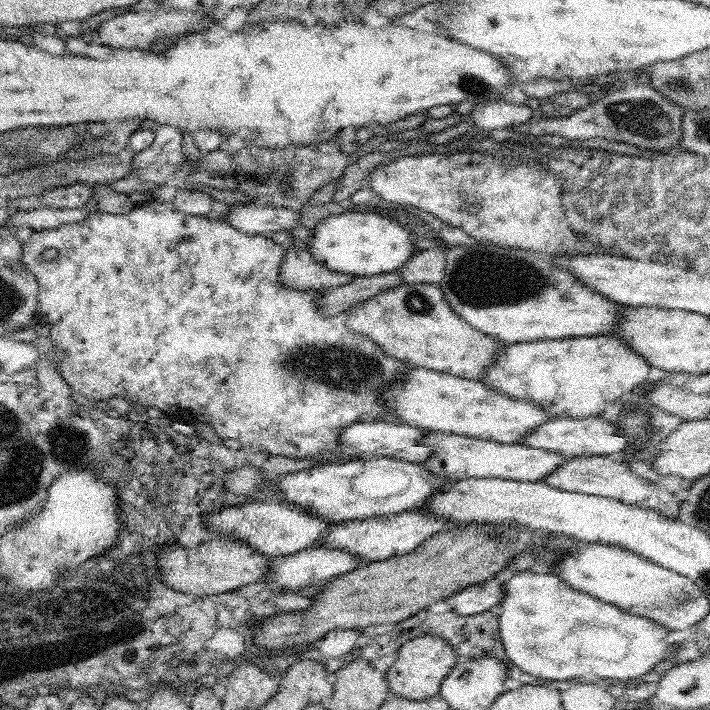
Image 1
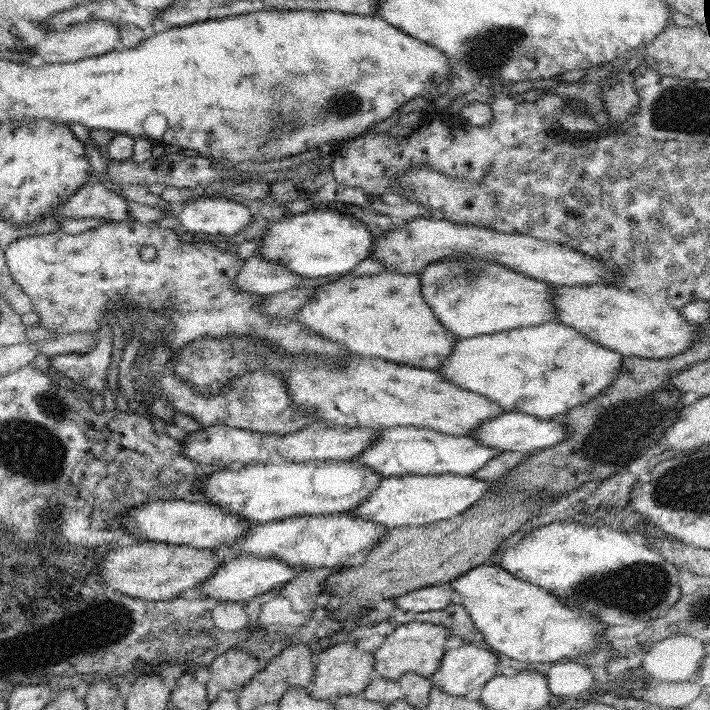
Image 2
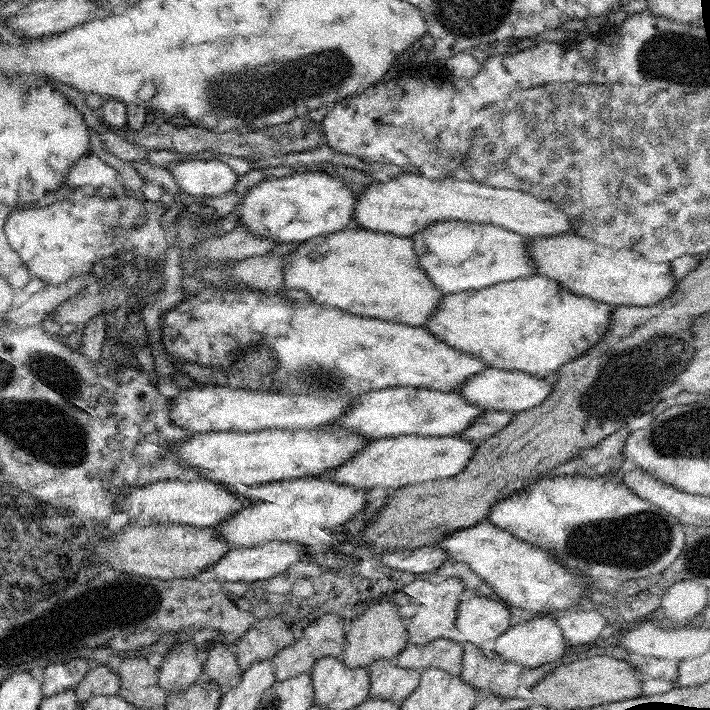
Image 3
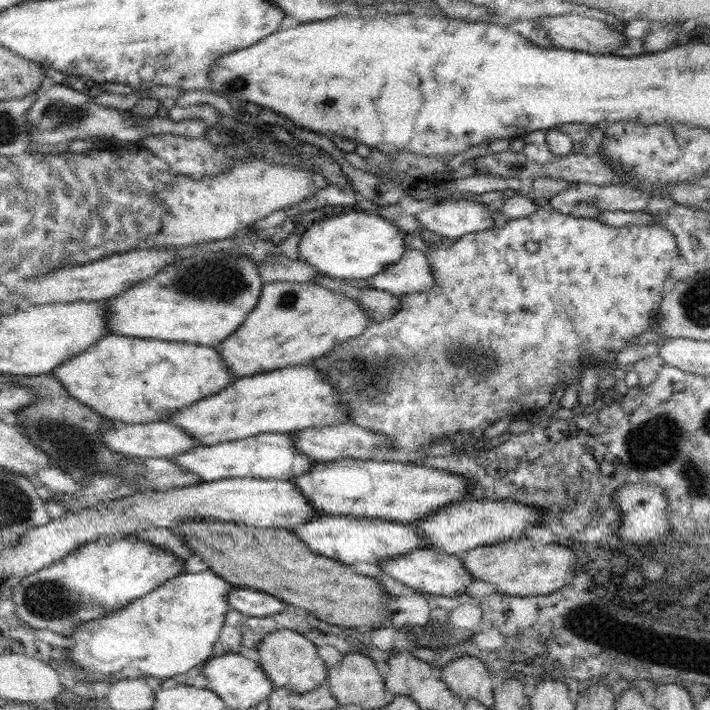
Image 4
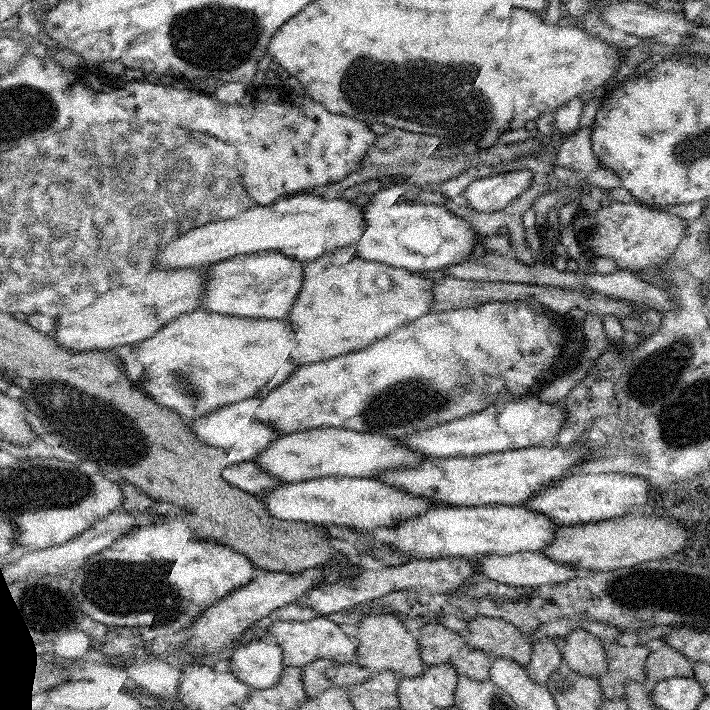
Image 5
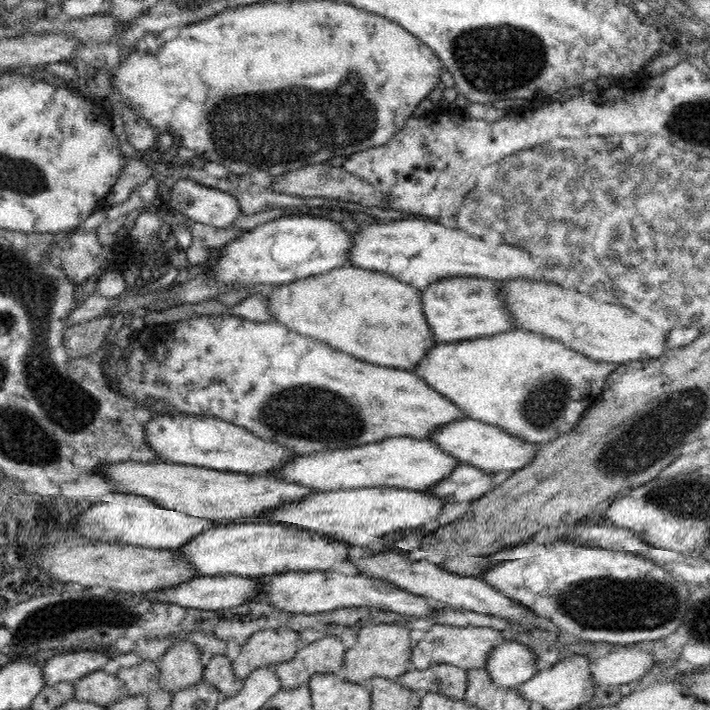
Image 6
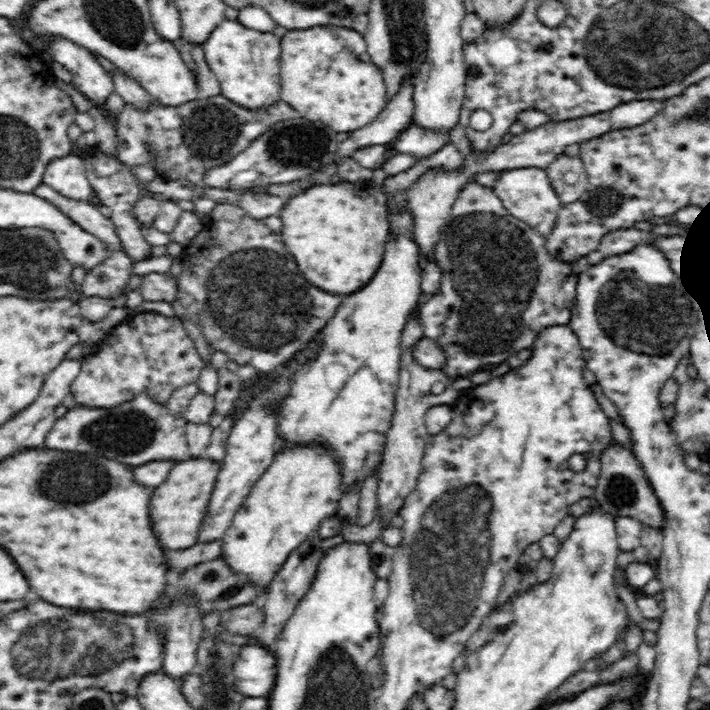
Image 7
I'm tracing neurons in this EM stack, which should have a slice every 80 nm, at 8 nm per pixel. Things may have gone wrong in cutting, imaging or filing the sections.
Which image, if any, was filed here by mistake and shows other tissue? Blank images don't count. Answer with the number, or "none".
7

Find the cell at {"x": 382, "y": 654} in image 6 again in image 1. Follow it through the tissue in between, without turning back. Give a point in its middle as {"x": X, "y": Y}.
{"x": 358, "y": 690}

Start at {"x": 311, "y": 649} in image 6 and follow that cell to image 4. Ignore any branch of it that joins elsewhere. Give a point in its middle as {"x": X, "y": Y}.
{"x": 408, "y": 676}

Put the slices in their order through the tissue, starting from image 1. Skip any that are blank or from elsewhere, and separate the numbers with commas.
1, 4, 2, 3, 5, 6

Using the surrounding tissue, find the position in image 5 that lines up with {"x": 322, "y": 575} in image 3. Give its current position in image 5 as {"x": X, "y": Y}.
{"x": 437, "y": 587}

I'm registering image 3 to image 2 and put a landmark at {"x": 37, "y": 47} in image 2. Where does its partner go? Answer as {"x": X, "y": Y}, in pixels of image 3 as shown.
{"x": 27, "y": 16}

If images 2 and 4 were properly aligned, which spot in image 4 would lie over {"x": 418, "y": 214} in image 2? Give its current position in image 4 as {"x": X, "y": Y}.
{"x": 262, "y": 220}

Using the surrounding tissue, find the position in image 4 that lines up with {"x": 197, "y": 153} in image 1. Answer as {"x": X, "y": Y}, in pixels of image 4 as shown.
{"x": 504, "y": 154}

